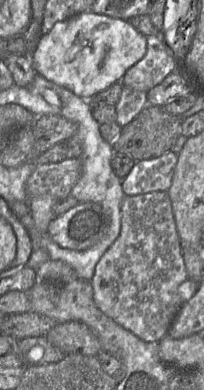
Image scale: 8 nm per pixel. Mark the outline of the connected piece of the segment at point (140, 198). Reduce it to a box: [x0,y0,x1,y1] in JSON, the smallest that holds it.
[90,192,188,342]

